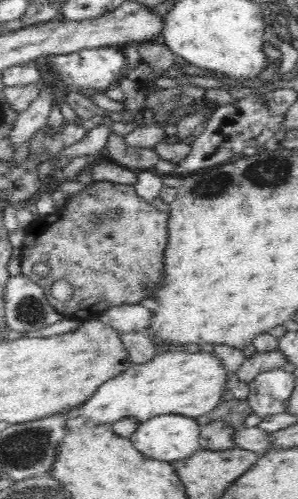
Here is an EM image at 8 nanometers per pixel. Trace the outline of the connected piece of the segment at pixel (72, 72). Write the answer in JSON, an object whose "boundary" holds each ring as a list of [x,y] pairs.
{"boundary":[[[104,46],[86,48],[66,55],[46,56],[47,67],[58,74],[58,80],[68,89],[80,91],[87,96],[96,91],[106,92],[120,84],[120,73],[125,63],[125,54],[119,47]]]}

